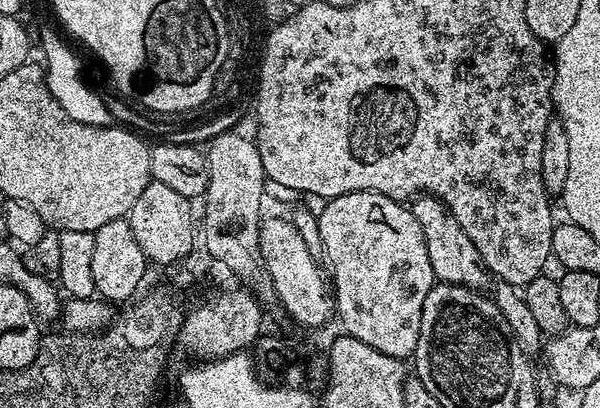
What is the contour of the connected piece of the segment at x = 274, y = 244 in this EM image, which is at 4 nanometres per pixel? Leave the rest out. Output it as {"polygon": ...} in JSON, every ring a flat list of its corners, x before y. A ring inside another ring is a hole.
{"polygon":[[263,218,258,229,258,248,264,257,264,265,268,265,272,285,276,285,280,307,302,327,322,327,332,319,332,291,327,276,324,271,322,276,318,268,319,260,308,249,308,245,304,245,304,237,300,237,294,222,289,218]]}

